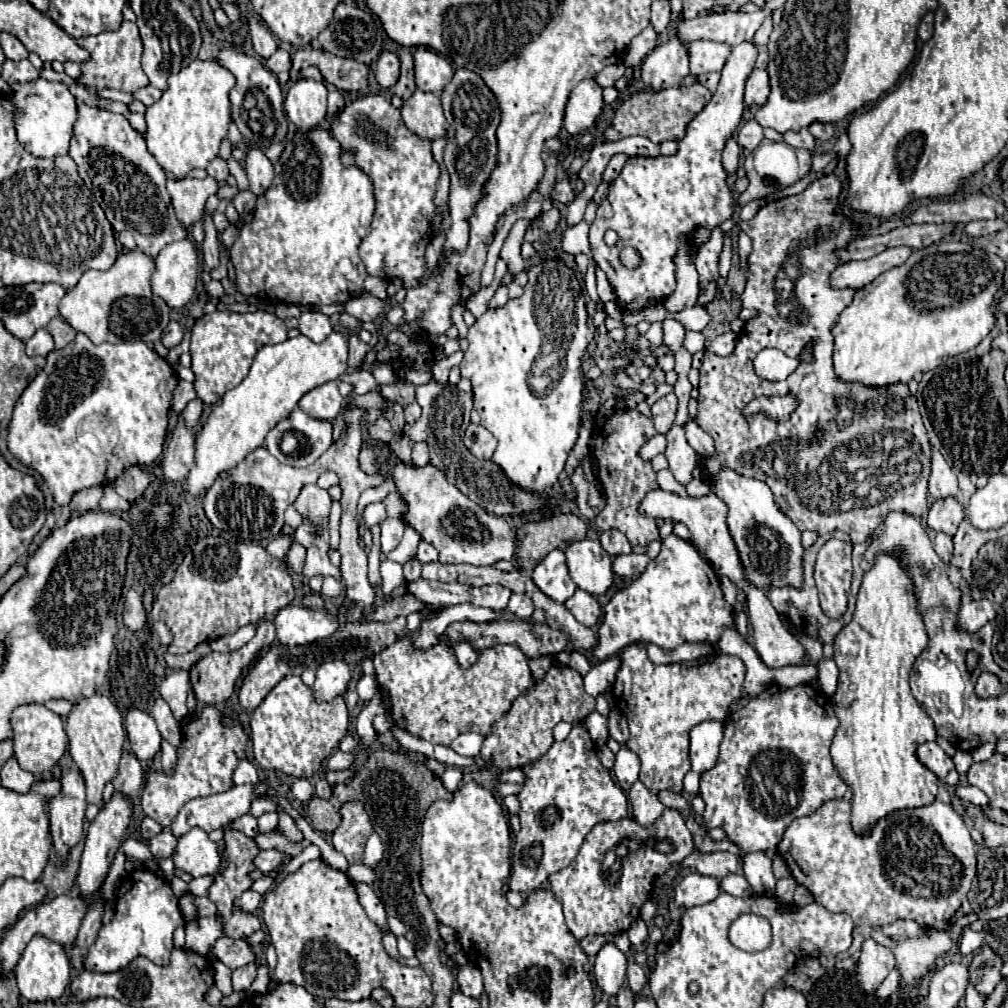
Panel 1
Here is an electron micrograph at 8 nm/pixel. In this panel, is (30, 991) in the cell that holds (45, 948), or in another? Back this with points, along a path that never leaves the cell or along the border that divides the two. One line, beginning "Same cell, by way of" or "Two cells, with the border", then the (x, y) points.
Same cell, by way of (28, 989)

